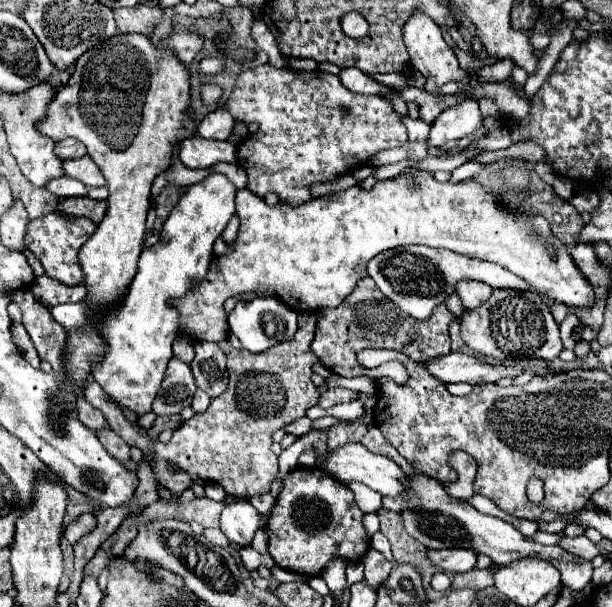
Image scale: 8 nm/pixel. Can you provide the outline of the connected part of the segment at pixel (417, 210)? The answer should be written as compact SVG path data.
M419 170L413 178L397 176L391 180L375 182L371 190L365 190L361 184L355 184L347 190L327 194L321 198L313 198L303 206L287 206L279 202L269 206L257 194L243 188L237 192L235 204L237 214L241 218L239 232L235 240L229 244L229 252L223 256L215 256L207 278L203 282L195 282L195 286L183 296L171 300L171 306L179 310L179 330L187 334L191 340L207 340L221 342L229 336L227 316L223 304L227 298L255 292L255 294L271 294L291 306L295 312L319 310L319 308L337 308L345 296L349 296L359 278L367 276L367 262L387 250L407 244L425 244L435 248L447 248L459 254L467 254L471 258L489 260L515 276L523 278L533 290L539 294L563 302L569 308L593 304L593 288L585 280L585 276L577 270L567 246L551 232L551 224L541 214L523 214L519 210L511 210L505 206L505 196L497 186L485 188L475 180L463 182L437 182L431 172Z

